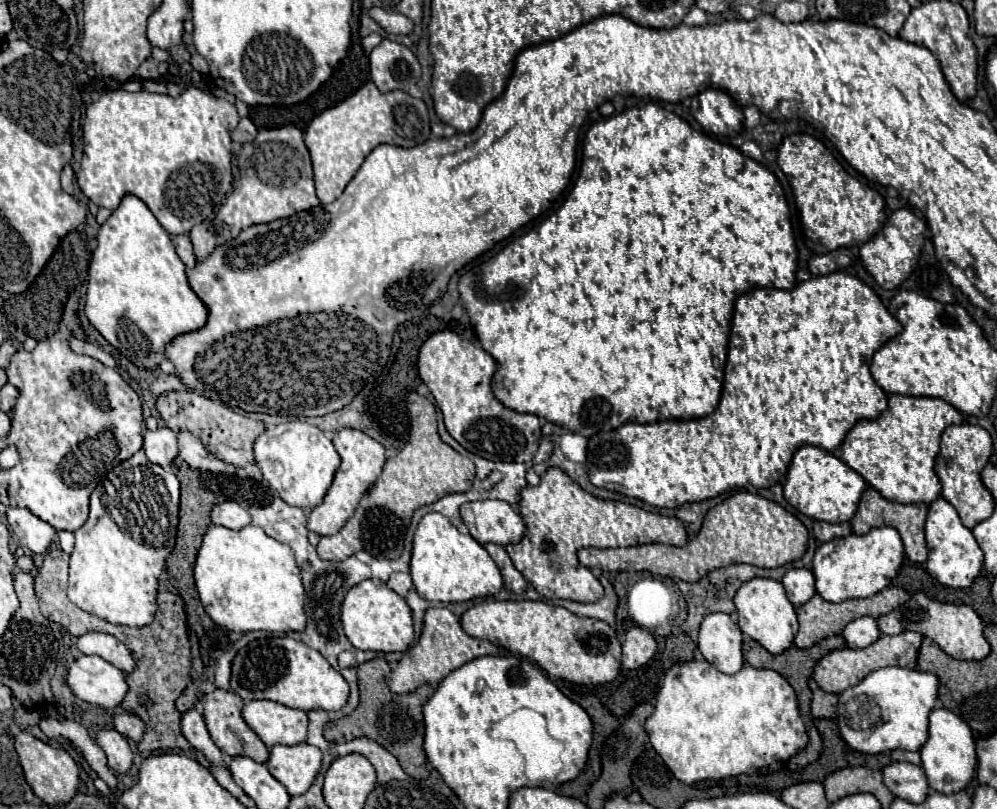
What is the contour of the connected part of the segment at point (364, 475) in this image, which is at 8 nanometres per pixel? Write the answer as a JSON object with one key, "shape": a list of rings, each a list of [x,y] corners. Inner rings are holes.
{"shape":[[[342,429],[334,435],[332,439],[342,463],[338,467],[338,471],[334,473],[334,481],[324,497],[324,501],[314,507],[308,515],[308,529],[318,533],[318,535],[334,535],[336,531],[342,529],[342,525],[348,521],[348,517],[354,513],[358,501],[362,499],[362,495],[370,489],[370,485],[378,479],[384,463],[386,463],[386,455],[384,455],[384,447],[374,441],[372,437],[368,437],[366,433],[358,431],[358,429]]]}

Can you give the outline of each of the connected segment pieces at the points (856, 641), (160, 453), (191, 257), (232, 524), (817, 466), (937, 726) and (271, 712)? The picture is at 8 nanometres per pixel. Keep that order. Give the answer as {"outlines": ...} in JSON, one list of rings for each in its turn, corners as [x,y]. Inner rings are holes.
{"outlines":[[[[858,617],[858,619],[850,621],[844,627],[842,637],[846,639],[846,645],[850,649],[860,649],[860,647],[872,645],[880,637],[880,631],[876,627],[876,619],[872,619],[872,617]]],[[[160,427],[156,431],[144,431],[144,451],[152,463],[168,467],[178,455],[178,439],[176,433],[168,427]]],[[[174,235],[174,237],[172,237],[172,243],[174,243],[174,247],[176,247],[178,257],[180,257],[182,263],[186,265],[186,269],[190,270],[194,268],[197,261],[196,255],[194,255],[194,251],[192,251],[190,237],[188,237],[188,235]]],[[[231,500],[214,505],[210,511],[210,519],[212,519],[212,523],[228,527],[228,529],[242,529],[250,523],[248,511],[239,503],[234,503]]],[[[804,445],[794,453],[792,463],[788,467],[784,499],[810,519],[826,523],[842,523],[854,515],[854,509],[858,507],[864,489],[866,481],[838,457],[820,447]]],[[[934,709],[930,713],[928,725],[928,741],[920,749],[922,769],[926,773],[928,785],[938,793],[958,793],[962,791],[974,777],[976,771],[976,751],[974,751],[974,737],[970,727],[952,711],[948,709]]],[[[248,701],[242,717],[268,749],[274,745],[298,745],[306,739],[308,717],[300,709],[274,701]]]]}

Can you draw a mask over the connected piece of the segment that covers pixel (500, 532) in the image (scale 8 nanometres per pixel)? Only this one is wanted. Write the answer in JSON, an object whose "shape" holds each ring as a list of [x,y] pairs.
{"shape":[[[486,499],[462,505],[460,517],[468,527],[470,535],[480,543],[508,545],[522,539],[526,527],[516,509],[506,501]]]}

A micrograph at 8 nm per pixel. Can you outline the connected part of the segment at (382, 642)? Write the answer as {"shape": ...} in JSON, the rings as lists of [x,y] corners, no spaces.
{"shape":[[[366,579],[354,585],[340,605],[340,619],[348,641],[362,651],[406,651],[414,639],[412,611],[406,601],[378,579]]]}

